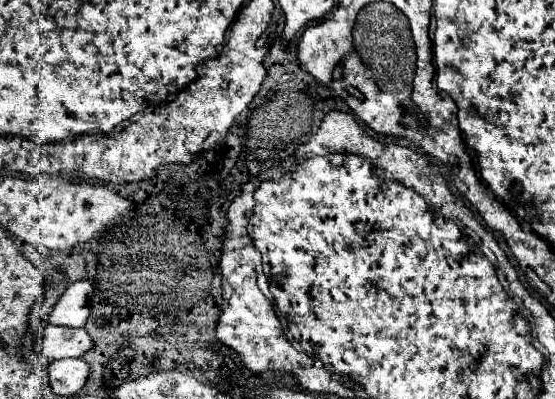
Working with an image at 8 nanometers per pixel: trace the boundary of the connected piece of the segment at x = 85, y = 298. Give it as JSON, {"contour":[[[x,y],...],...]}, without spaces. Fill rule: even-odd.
{"contour":[[[76,281],[66,287],[62,297],[56,301],[48,323],[64,327],[84,327],[90,313],[92,285],[88,281]]]}

